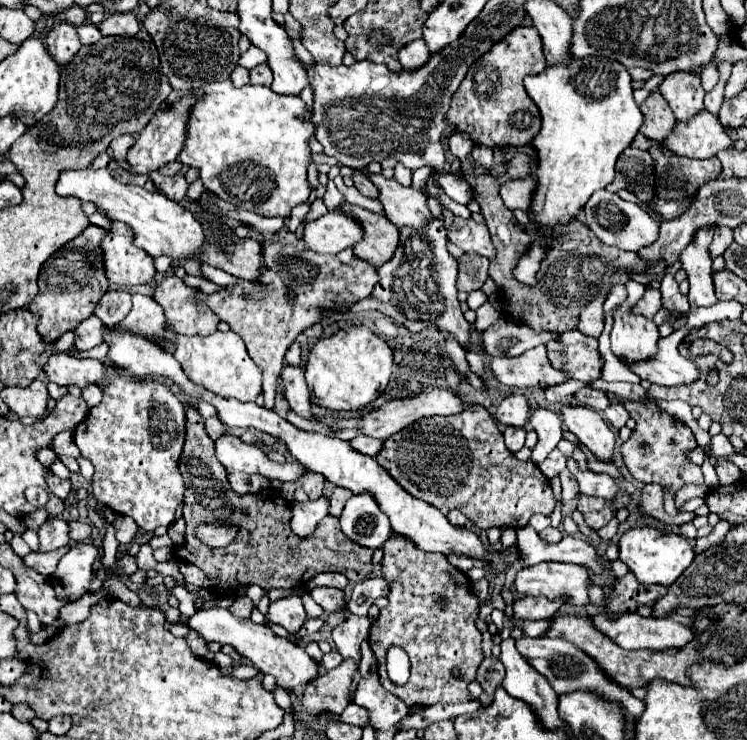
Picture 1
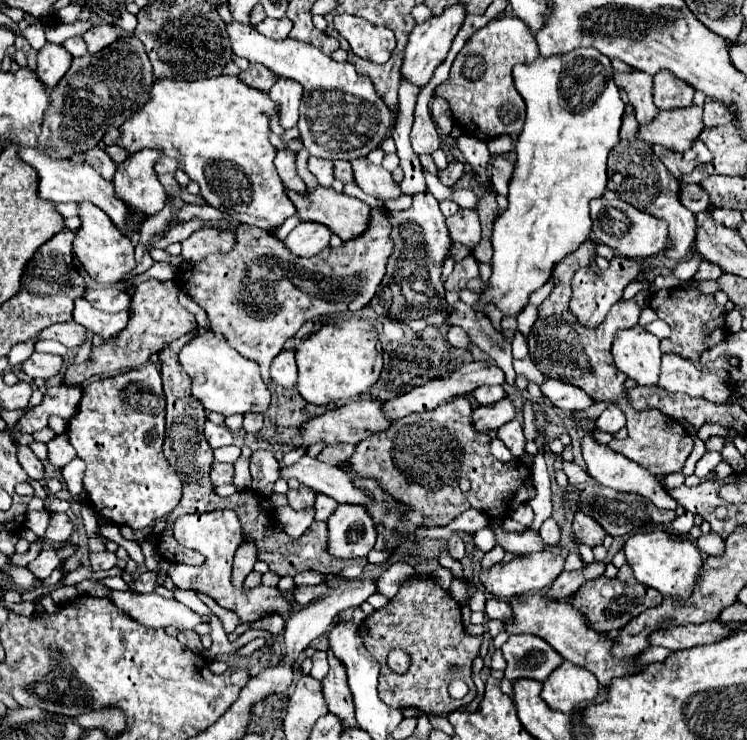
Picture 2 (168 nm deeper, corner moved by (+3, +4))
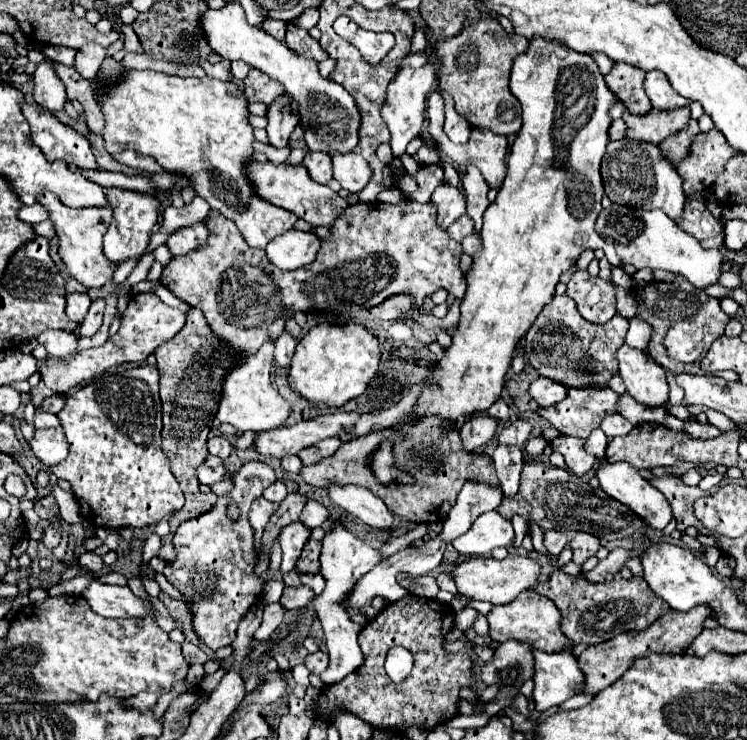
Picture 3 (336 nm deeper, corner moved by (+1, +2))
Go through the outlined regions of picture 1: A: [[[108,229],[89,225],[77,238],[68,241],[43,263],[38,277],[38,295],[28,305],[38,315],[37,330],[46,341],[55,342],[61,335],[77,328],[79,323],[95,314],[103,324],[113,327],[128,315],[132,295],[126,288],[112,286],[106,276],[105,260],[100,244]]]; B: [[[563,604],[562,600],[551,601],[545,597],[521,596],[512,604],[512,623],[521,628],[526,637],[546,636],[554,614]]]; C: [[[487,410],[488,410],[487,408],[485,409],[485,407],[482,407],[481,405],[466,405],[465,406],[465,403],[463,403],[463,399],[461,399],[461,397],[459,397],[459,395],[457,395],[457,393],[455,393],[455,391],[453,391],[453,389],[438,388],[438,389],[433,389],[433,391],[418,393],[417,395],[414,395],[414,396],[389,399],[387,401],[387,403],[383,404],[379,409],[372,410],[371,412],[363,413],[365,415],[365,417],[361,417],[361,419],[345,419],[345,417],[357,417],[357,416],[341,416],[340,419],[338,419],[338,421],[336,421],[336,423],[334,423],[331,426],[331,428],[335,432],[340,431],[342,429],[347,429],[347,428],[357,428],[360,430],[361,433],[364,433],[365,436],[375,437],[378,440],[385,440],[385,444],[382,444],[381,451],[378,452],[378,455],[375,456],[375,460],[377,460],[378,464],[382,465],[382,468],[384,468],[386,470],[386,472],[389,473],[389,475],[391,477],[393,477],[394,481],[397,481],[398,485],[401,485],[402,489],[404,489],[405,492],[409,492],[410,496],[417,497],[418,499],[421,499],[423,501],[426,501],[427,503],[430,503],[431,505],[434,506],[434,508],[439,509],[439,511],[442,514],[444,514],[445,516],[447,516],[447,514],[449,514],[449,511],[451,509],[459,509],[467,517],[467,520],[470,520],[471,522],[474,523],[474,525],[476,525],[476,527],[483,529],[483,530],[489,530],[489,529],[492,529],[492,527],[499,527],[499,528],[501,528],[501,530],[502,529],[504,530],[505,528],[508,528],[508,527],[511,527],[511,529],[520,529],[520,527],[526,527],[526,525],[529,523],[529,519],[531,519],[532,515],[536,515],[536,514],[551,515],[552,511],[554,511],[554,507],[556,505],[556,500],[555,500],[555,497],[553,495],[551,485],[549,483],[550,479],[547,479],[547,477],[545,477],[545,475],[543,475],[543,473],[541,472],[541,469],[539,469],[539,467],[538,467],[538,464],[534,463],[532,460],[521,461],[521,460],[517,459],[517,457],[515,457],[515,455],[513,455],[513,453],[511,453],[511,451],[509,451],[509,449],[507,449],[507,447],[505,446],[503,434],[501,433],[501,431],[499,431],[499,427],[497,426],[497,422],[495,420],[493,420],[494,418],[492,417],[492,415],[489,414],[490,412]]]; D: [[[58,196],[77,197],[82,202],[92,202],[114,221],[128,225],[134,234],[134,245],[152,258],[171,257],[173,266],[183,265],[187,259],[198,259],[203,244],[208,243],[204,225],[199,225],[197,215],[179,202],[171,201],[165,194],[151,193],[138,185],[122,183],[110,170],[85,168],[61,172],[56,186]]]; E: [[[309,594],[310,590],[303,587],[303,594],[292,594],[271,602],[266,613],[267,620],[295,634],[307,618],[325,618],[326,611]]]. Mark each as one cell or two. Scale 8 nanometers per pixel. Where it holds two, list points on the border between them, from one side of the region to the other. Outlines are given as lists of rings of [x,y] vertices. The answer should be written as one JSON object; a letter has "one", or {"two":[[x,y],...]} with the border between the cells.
{"A":{"two":[[111,285],[94,307],[94,313]]},"B":{"two":[[513,620],[532,619],[551,620]]},"C":{"two":[[465,406],[460,412],[455,414],[419,418],[385,440]]},"D":"one","E":{"two":[[308,595],[305,594],[302,597],[304,611],[308,617]]}}

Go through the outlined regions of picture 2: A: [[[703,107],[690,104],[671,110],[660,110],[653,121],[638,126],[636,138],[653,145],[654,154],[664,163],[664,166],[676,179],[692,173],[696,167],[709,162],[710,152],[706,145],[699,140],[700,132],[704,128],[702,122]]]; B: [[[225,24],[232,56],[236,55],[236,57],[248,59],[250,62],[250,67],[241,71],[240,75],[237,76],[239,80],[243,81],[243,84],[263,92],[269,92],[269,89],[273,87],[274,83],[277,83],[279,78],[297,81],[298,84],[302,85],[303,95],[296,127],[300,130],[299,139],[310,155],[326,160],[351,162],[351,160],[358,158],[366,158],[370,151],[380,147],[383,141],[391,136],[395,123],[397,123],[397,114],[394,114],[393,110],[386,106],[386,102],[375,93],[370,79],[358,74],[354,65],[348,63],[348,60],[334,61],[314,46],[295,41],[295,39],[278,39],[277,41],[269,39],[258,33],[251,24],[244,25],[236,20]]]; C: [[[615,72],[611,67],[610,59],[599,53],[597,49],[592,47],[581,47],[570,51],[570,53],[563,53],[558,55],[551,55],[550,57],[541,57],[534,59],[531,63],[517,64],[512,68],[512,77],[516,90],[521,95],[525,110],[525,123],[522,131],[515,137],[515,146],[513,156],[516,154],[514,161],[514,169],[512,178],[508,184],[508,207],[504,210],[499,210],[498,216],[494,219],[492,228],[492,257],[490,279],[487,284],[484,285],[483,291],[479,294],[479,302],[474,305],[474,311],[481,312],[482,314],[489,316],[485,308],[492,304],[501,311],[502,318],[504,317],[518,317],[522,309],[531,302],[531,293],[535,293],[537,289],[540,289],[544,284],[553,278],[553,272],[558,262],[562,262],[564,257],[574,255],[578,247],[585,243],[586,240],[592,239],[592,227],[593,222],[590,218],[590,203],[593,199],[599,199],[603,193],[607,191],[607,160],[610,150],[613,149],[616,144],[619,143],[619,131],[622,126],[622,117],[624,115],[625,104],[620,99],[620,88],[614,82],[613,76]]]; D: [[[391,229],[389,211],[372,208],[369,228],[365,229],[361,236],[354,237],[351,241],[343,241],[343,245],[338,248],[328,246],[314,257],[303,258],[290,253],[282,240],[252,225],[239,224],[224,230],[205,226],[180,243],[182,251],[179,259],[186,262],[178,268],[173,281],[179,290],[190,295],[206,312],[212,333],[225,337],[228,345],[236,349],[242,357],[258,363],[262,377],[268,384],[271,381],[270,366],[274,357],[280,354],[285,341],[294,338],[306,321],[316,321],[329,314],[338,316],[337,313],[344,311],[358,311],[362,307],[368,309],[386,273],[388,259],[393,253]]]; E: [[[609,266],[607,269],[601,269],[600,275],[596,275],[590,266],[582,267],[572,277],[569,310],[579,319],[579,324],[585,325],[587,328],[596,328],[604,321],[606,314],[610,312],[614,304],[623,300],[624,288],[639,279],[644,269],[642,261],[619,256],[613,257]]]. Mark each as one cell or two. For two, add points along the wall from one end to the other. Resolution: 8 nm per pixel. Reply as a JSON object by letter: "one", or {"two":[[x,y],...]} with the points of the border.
{"A":{"two":[[698,140],[690,148],[682,151],[671,150],[658,144],[653,145]]},"B":{"two":[[250,64],[263,64],[279,77]]},"C":"one","D":{"two":[[232,227],[234,243],[230,250],[222,253],[211,252],[193,263],[185,263]]},"E":"one"}

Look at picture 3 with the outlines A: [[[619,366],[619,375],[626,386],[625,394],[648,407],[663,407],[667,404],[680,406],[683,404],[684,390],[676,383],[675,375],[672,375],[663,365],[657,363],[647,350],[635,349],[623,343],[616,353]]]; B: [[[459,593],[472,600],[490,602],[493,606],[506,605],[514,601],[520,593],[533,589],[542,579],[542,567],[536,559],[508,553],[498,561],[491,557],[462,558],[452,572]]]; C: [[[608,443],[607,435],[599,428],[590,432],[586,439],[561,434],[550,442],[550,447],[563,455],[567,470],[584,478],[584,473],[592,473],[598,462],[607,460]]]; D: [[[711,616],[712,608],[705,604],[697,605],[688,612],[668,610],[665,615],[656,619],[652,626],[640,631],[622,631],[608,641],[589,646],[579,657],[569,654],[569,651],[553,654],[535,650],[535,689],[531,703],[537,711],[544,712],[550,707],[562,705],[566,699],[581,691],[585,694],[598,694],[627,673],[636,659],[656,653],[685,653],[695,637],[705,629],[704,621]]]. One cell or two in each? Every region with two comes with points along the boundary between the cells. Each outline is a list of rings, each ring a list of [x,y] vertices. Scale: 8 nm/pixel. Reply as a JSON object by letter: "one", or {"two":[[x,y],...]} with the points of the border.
{"A":{"two":[[666,369],[665,379],[668,384],[668,403]]},"B":"one","C":{"two":[[585,439],[584,448],[594,455],[598,461]]},"D":{"two":[[577,657],[579,668],[585,677],[585,685],[582,690]]}}

